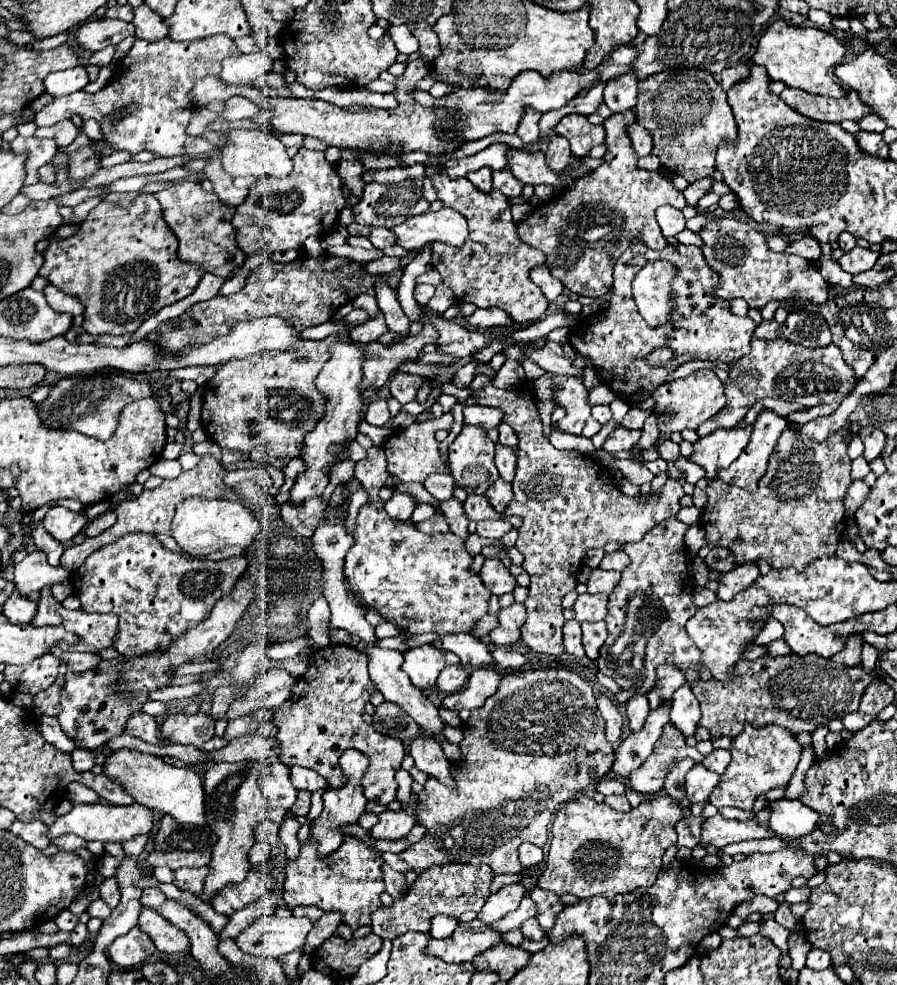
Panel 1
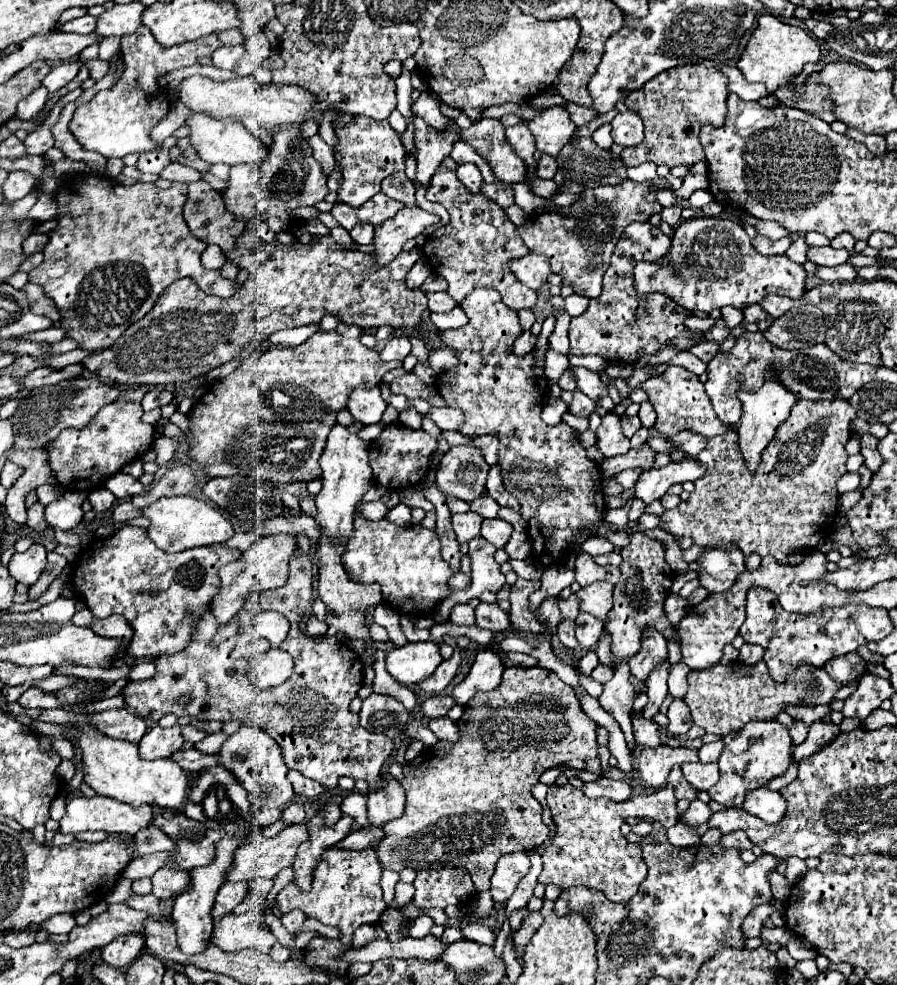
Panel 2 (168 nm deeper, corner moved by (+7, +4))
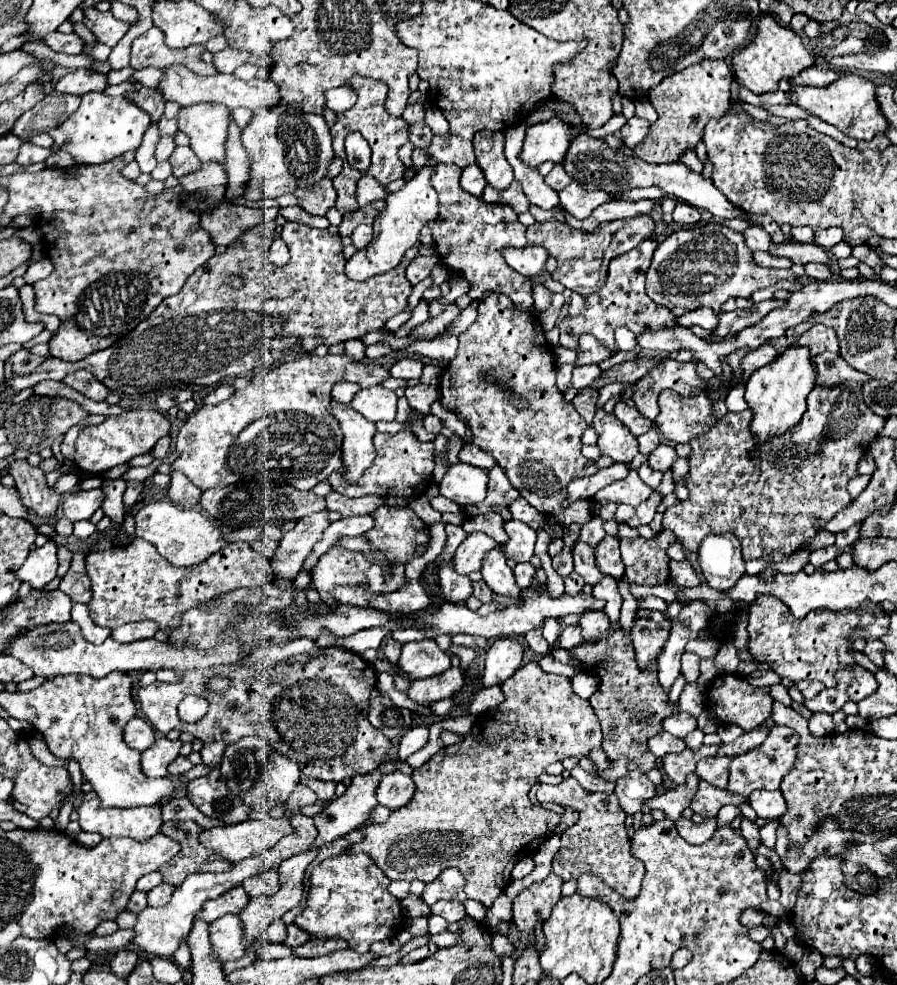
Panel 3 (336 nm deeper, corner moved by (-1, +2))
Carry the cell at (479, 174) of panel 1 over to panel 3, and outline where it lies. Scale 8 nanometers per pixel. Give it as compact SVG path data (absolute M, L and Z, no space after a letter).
M468 165L464 171L462 171L462 177L460 177L460 185L464 191L480 197L484 187L486 187L486 179L482 175L482 171L478 169L478 165Z

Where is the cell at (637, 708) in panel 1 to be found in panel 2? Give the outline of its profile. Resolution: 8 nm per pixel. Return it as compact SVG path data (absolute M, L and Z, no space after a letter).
M638 693L636 695L636 701L634 701L634 707L632 707L632 727L634 727L634 737L640 745L644 747L654 747L660 743L658 739L658 725L644 719L640 715L642 707L646 705L646 693Z

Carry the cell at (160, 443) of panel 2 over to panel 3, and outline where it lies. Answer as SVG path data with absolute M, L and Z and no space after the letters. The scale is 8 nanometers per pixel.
M172 471L172 481L170 481L170 487L168 487L168 497L172 499L172 503L188 509L188 507L196 507L200 503L200 495L202 491L192 485L188 479L182 479L182 473L178 471Z

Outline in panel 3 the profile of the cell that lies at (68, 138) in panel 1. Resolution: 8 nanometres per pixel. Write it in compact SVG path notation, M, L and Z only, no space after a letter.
M24 141L24 145L22 145L14 163L22 165L22 167L26 167L30 163L42 163L50 153L52 153L50 149L44 149L44 147L38 147L38 145L30 143L30 141Z

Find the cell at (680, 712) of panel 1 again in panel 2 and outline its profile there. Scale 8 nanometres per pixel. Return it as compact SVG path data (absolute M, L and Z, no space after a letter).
M676 663L670 667L670 677L668 677L668 691L672 695L672 699L684 699L686 691L688 691L688 683L686 683L686 675L688 675L690 667L686 667L686 663Z

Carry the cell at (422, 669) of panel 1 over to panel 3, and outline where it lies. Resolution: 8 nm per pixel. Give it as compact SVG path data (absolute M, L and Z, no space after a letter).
M432 639L402 645L398 669L412 679L426 679L450 669L450 657Z

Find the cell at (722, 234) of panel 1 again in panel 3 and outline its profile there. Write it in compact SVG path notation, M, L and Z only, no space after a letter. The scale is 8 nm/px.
M708 223L694 229L674 231L658 245L646 273L646 291L654 303L668 307L676 317L682 317L686 311L702 305L708 305L718 313L720 305L730 297L748 299L754 291L770 287L782 279L796 281L796 275L790 269L756 265L752 251L746 247L740 233L718 223Z

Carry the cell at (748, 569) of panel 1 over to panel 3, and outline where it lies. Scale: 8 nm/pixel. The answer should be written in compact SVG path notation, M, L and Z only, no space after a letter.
M710 535L698 549L698 565L706 583L718 591L732 589L746 573L738 539L734 535Z

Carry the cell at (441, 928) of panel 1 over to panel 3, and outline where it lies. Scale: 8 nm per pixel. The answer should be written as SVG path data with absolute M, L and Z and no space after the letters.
M416 917L416 919L410 919L408 923L408 931L412 935L426 935L428 933L428 927L426 927L426 917Z

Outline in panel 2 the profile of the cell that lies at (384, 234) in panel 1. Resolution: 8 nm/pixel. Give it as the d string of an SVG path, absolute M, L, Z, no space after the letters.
M366 223L366 225L356 225L352 231L350 231L352 239L360 245L368 245L374 241L374 225Z

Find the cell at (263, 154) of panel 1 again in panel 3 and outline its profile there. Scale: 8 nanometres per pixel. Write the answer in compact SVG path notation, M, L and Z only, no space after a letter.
M190 105L178 111L178 131L190 137L190 147L200 161L224 161L230 111L224 105Z

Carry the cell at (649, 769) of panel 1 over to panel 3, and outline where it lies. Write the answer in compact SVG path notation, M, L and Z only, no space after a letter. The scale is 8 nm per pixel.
M686 749L682 753L670 753L662 759L662 769L676 785L682 785L686 783L686 775L694 773L698 759L700 759L698 751L692 749Z

